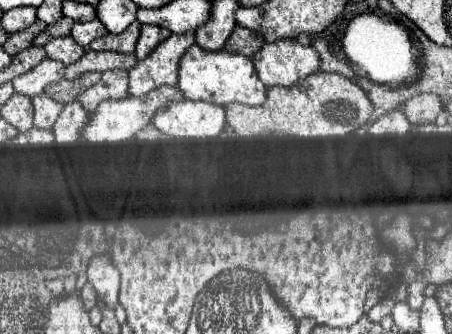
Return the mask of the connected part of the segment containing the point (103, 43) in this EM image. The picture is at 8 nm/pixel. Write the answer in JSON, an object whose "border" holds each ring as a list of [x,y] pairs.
{"border":[[[132,22],[122,34],[104,34],[104,38],[96,38],[90,48],[92,50],[114,50],[122,54],[134,54],[136,42],[140,36],[140,22]]]}

